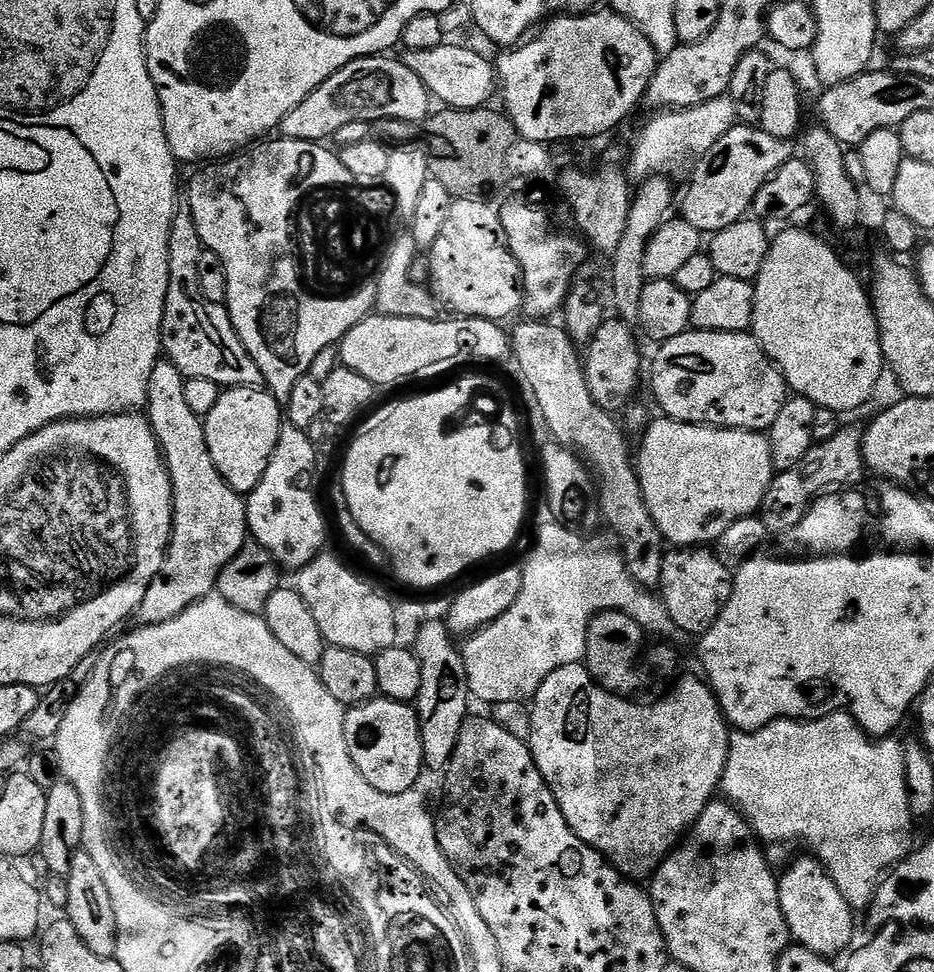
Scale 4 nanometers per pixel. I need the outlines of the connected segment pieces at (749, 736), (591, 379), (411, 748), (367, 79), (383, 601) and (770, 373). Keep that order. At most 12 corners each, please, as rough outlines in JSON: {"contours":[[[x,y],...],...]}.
{"contours":[[[843,710],[733,731],[719,791],[853,910],[912,844],[904,744]],[[605,319],[587,341],[594,402],[620,411],[640,384],[633,329]],[[381,695],[344,714],[374,790],[417,787],[426,765],[412,704]],[[391,55],[338,70],[282,118],[286,140],[419,124],[428,87]],[[321,554],[294,587],[325,645],[397,647],[395,603]],[[748,332],[657,348],[669,420],[767,433],[790,398]]]}

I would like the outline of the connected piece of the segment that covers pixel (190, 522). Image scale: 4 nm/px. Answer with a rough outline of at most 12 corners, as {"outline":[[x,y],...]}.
{"outline":[[150,370],[146,415],[172,540],[138,609],[161,624],[217,591],[249,543],[185,376]]}

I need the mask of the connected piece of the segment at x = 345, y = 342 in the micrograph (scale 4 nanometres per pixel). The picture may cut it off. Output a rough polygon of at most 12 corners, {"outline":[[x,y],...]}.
{"outline":[[370,314],[338,360],[377,389],[500,360],[495,320]]}

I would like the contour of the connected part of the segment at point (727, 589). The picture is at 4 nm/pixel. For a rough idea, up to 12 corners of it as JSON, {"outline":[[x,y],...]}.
{"outline":[[704,546],[665,551],[658,592],[699,638],[730,602],[733,569]]}

